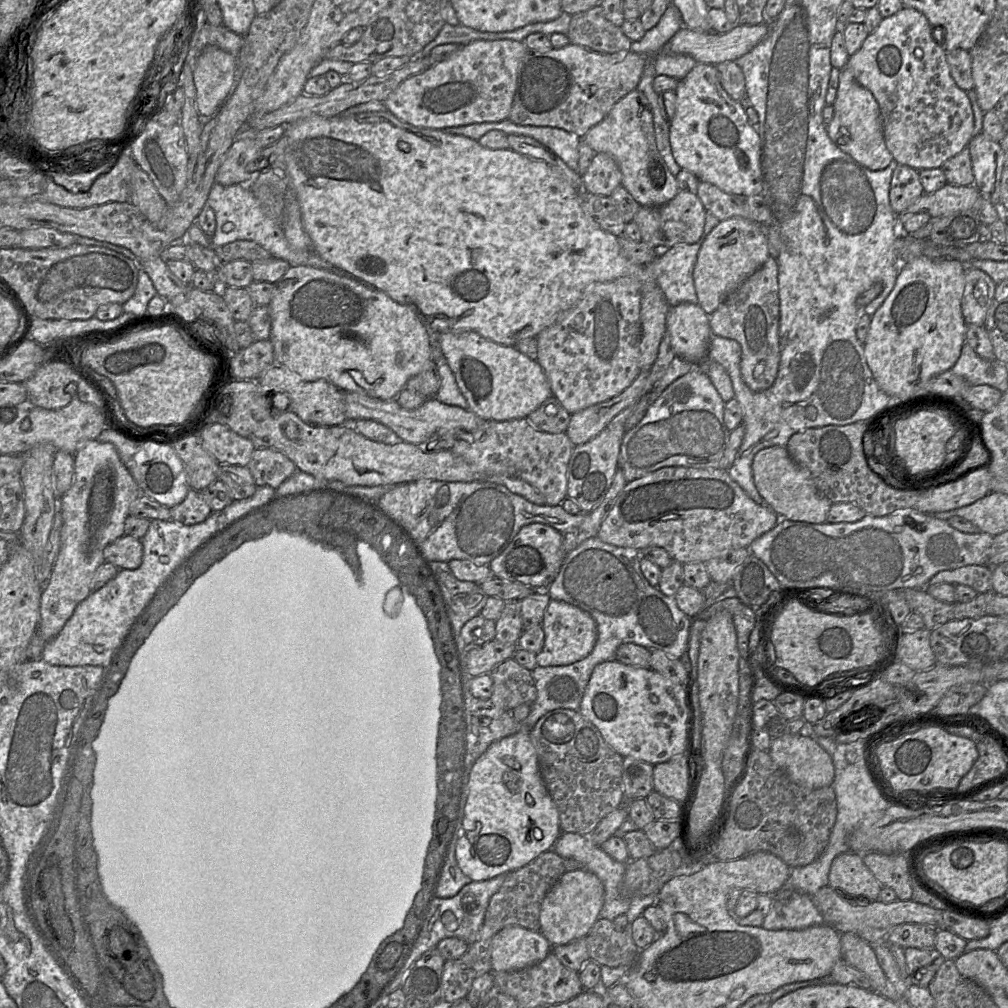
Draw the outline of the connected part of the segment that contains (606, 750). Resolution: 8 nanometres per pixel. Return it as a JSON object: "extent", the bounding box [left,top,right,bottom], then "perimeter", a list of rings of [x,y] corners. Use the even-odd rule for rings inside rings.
{"extent":[530,709,624,835],"perimeter":[[[556,709],[543,715],[531,730],[530,739],[537,753],[541,777],[557,807],[562,832],[591,835],[599,822],[623,803],[624,757],[605,742],[597,727],[578,710]]]}

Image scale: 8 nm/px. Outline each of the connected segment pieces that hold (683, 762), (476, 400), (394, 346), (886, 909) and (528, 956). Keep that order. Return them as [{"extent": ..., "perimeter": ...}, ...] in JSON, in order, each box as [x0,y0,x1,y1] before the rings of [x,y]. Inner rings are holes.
[{"extent":[654,754,691,805],"perimeter":[[[685,754],[676,756],[667,762],[654,765],[654,790],[684,805],[690,793],[691,775]]]},{"extent":[434,331,553,421],"perimeter":[[[473,331],[434,334],[437,334],[443,361],[451,368],[468,403],[468,410],[480,418],[495,421],[527,418],[553,396],[540,364],[515,346],[498,344]]]},{"extent":[268,265,433,400],"perimeter":[[[304,265],[291,266],[286,274],[275,283],[275,293],[268,308],[271,318],[269,340],[273,345],[275,363],[299,375],[304,381],[313,382],[323,379],[343,392],[357,392],[372,398],[392,400],[405,388],[407,381],[418,374],[428,360],[433,359],[431,332],[412,308],[394,301],[383,291],[333,270],[318,269]]]},{"extent":[812,885,944,944],"perimeter":[[[828,885],[820,888],[812,896],[812,900],[823,917],[824,924],[829,925],[841,934],[855,934],[869,944],[884,942],[893,928],[904,923],[919,923],[930,925],[936,929],[942,928],[944,910],[932,908],[913,900],[896,899],[892,902],[884,903],[876,899],[868,905],[858,905],[850,903]]]},{"extent":[491,926,552,972],"perimeter":[[[508,926],[491,942],[492,972],[521,970],[541,962],[552,945],[540,933],[521,926]]]}]

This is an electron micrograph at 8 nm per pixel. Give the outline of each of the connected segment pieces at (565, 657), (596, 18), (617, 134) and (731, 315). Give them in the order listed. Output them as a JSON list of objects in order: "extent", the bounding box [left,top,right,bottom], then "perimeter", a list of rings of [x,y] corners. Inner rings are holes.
[{"extent":[536,599,597,667],"perimeter":[[[550,599],[542,627],[545,634],[544,646],[536,654],[537,665],[541,667],[565,666],[580,661],[591,653],[597,640],[597,627],[591,615],[564,601]]]},{"extent":[566,3,632,53],"perimeter":[[[600,3],[571,15],[566,35],[570,43],[601,53],[627,52],[632,43],[619,26],[606,18]]]},{"extent":[581,89,679,206],"perimeter":[[[637,89],[621,98],[597,125],[581,138],[595,153],[606,153],[617,163],[622,174],[621,185],[640,206],[660,206],[679,192],[671,174],[657,150],[653,115],[650,104]]]},{"extent":[709,256,781,392],"perimeter":[[[769,256],[757,271],[723,300],[709,319],[713,335],[732,339],[741,346],[740,373],[748,388],[753,392],[770,388],[776,380],[781,359],[778,267],[775,258]]]}]

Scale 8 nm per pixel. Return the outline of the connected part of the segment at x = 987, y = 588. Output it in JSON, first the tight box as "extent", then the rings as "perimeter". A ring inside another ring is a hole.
{"extent":[928,565,992,594],"perimeter":[[[967,565],[954,570],[940,571],[929,580],[928,585],[963,584],[973,588],[978,594],[992,592],[992,568],[988,565]]]}

